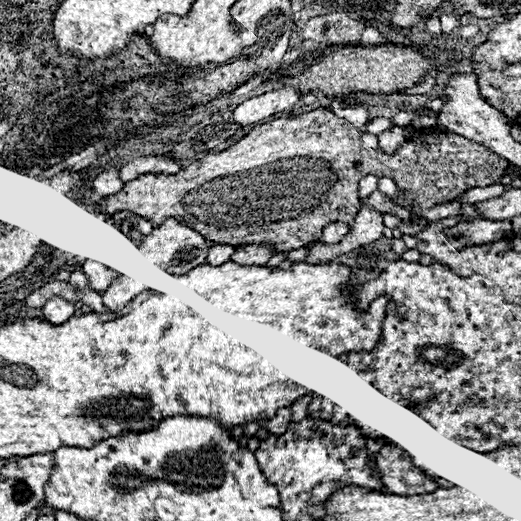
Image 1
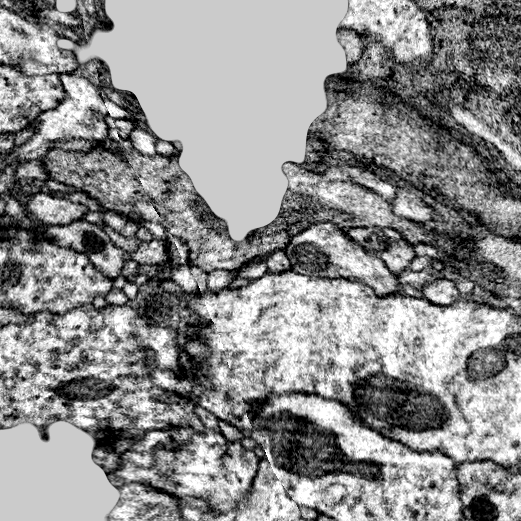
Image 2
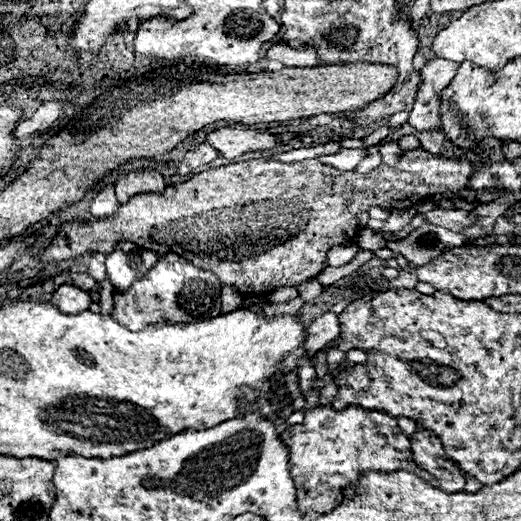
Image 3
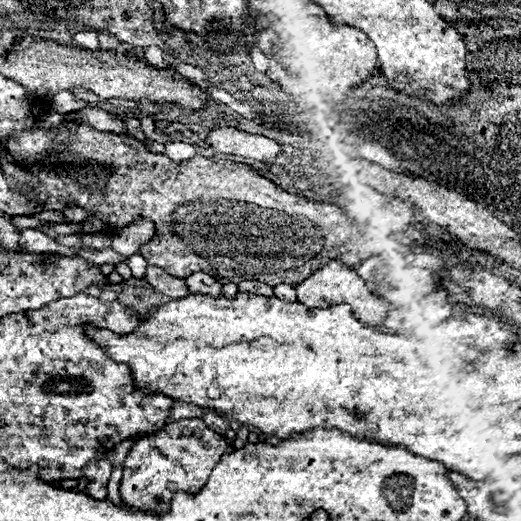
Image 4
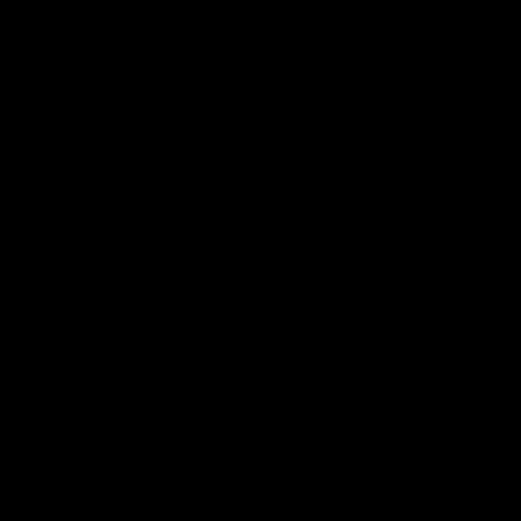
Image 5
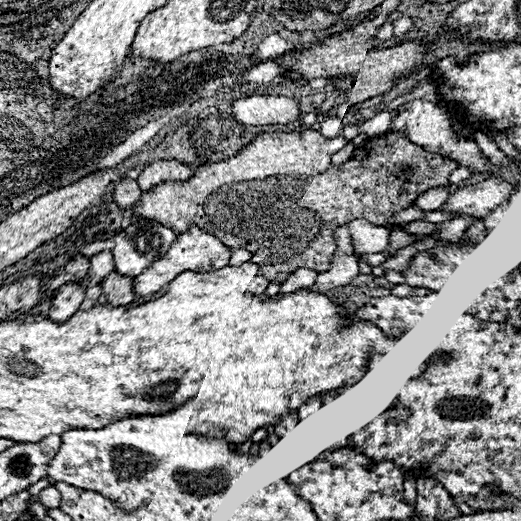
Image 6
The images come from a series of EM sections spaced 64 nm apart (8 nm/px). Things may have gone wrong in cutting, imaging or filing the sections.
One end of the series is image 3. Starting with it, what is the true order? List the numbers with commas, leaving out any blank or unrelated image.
3, 2, 1, 6, 4

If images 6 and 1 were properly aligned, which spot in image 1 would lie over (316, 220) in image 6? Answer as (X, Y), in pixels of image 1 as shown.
(338, 168)

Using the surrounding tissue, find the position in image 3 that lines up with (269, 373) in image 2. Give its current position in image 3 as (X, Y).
(253, 398)

